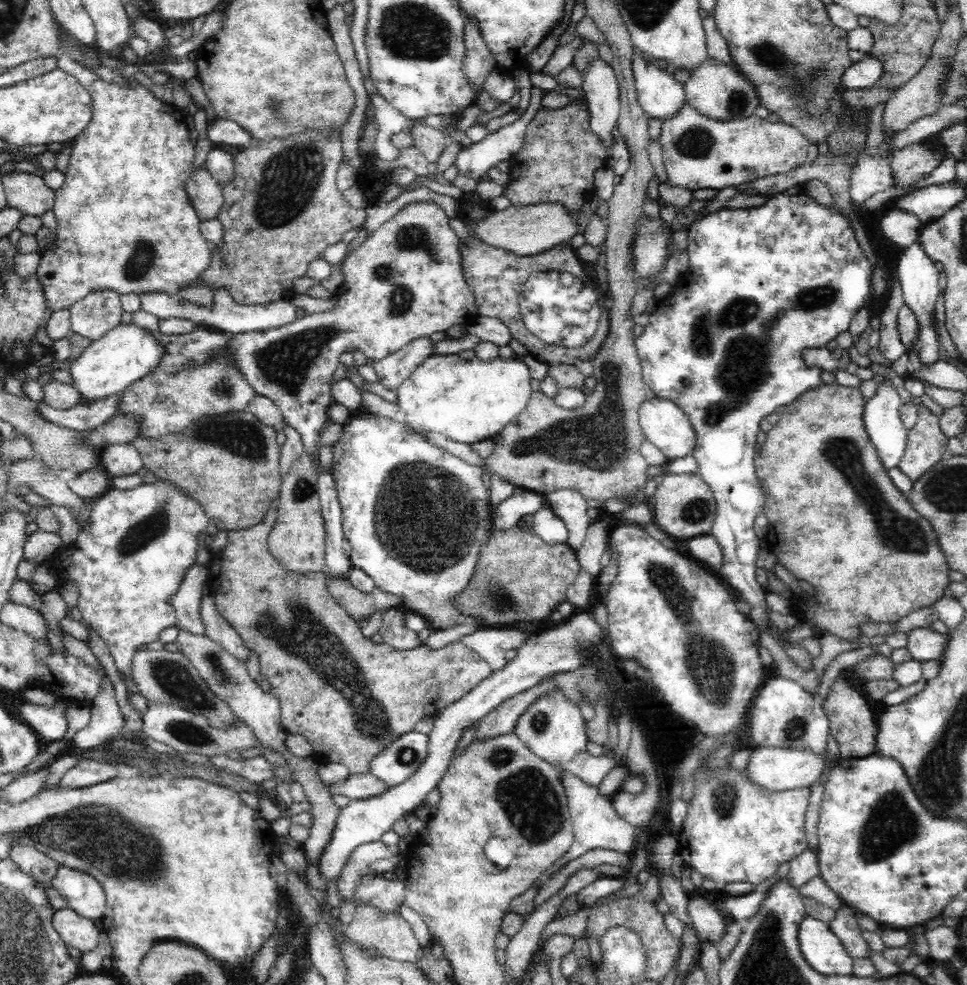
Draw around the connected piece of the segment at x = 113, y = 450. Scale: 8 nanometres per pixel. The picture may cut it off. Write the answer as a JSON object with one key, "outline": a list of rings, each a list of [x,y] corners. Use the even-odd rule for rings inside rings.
{"outline":[[[126,443],[106,446],[101,451],[101,461],[110,478],[141,473],[144,469],[138,449]]]}

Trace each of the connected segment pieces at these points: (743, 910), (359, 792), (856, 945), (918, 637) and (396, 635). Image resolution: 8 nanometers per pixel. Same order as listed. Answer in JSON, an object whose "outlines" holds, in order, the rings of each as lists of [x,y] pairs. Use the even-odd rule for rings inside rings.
{"outlines":[[[[790,861],[780,864],[780,868],[776,871],[776,874],[767,881],[762,882],[754,888],[753,891],[743,895],[730,895],[726,896],[724,900],[719,903],[719,910],[728,912],[730,918],[736,920],[747,920],[754,916],[760,906],[761,900],[766,896],[766,890],[778,880],[778,878],[787,878],[787,874],[790,870]]],[[[372,773],[367,774],[348,774],[348,778],[336,782],[336,784],[325,784],[333,795],[345,796],[350,800],[362,800],[372,798],[372,796],[380,796],[387,786],[381,780],[376,779]]],[[[843,904],[840,909],[836,910],[835,917],[828,922],[829,928],[841,940],[848,955],[854,959],[866,958],[868,945],[862,936],[864,931],[856,923],[854,915],[855,910]]],[[[931,627],[916,628],[907,633],[906,648],[910,651],[911,658],[921,663],[941,659],[944,654],[948,638]]],[[[400,607],[383,610],[384,624],[379,634],[384,643],[399,651],[412,650],[420,645],[417,634],[407,630],[404,625],[405,610]]]]}

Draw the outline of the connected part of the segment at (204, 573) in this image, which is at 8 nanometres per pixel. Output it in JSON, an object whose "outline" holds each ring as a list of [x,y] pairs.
{"outline":[[[195,563],[183,576],[182,584],[172,598],[176,623],[194,635],[205,635],[198,608],[203,596],[203,587],[208,584],[209,578],[208,568]]]}

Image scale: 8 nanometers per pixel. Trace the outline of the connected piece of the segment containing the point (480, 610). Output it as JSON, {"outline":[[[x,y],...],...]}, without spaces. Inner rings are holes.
{"outline":[[[516,525],[506,532],[494,532],[488,546],[481,548],[476,572],[468,588],[456,598],[460,610],[476,616],[484,629],[502,629],[514,622],[534,622],[546,618],[563,601],[579,572],[579,563],[567,543],[544,543],[536,531],[520,532]]]}

